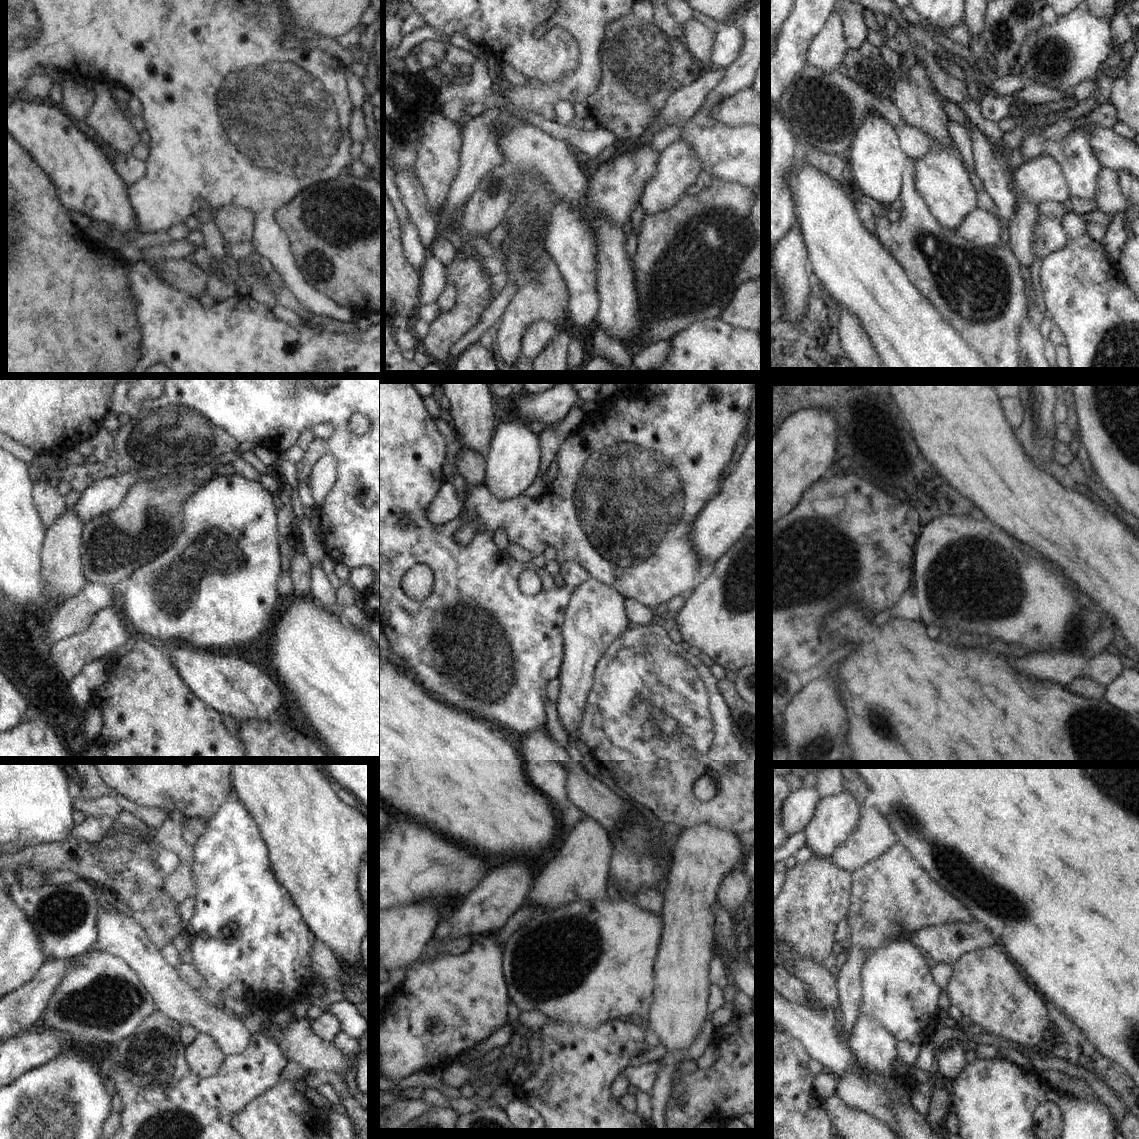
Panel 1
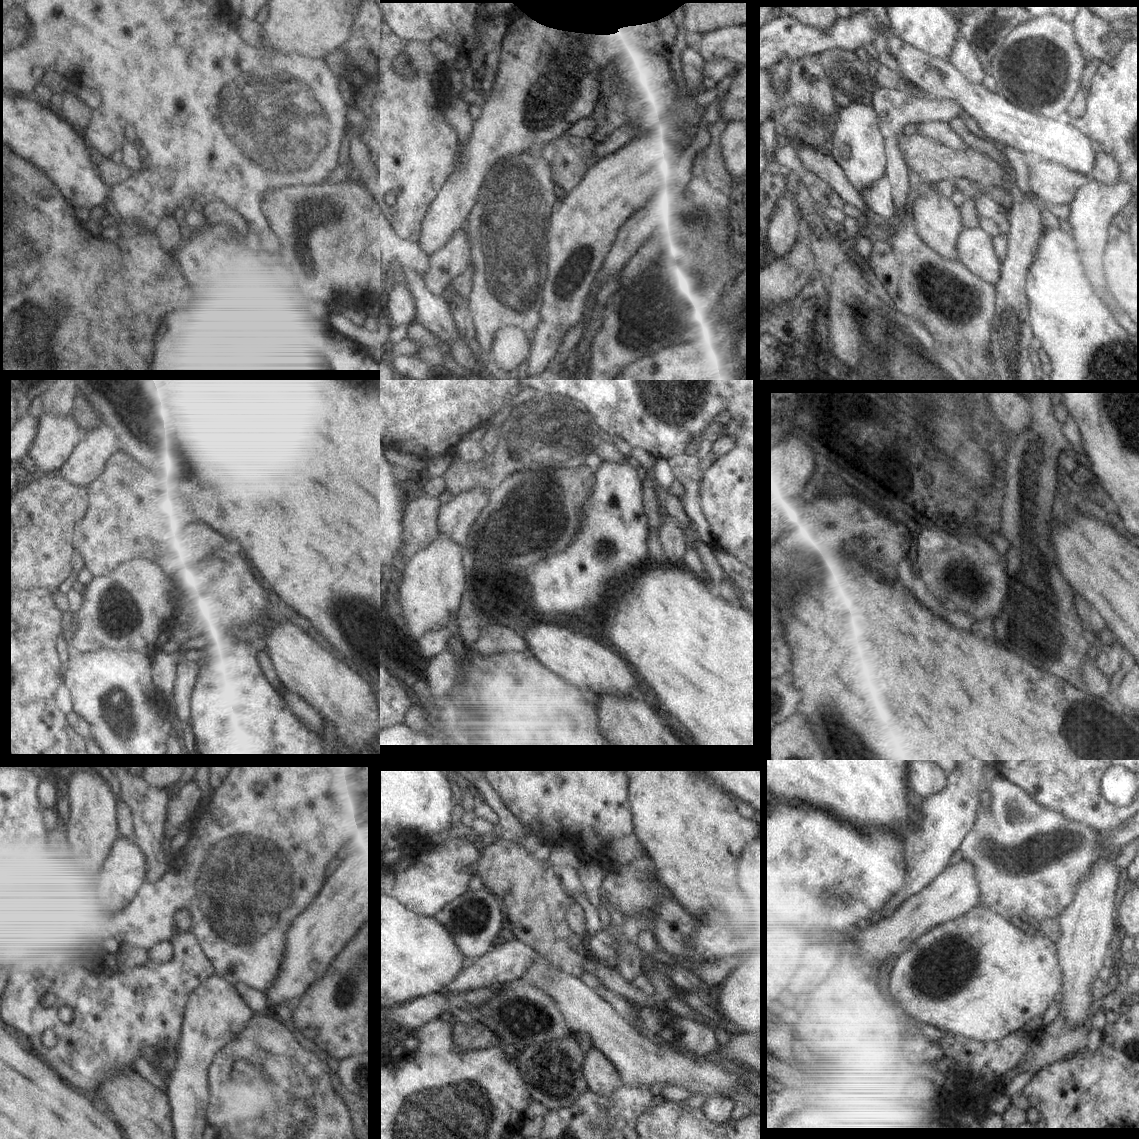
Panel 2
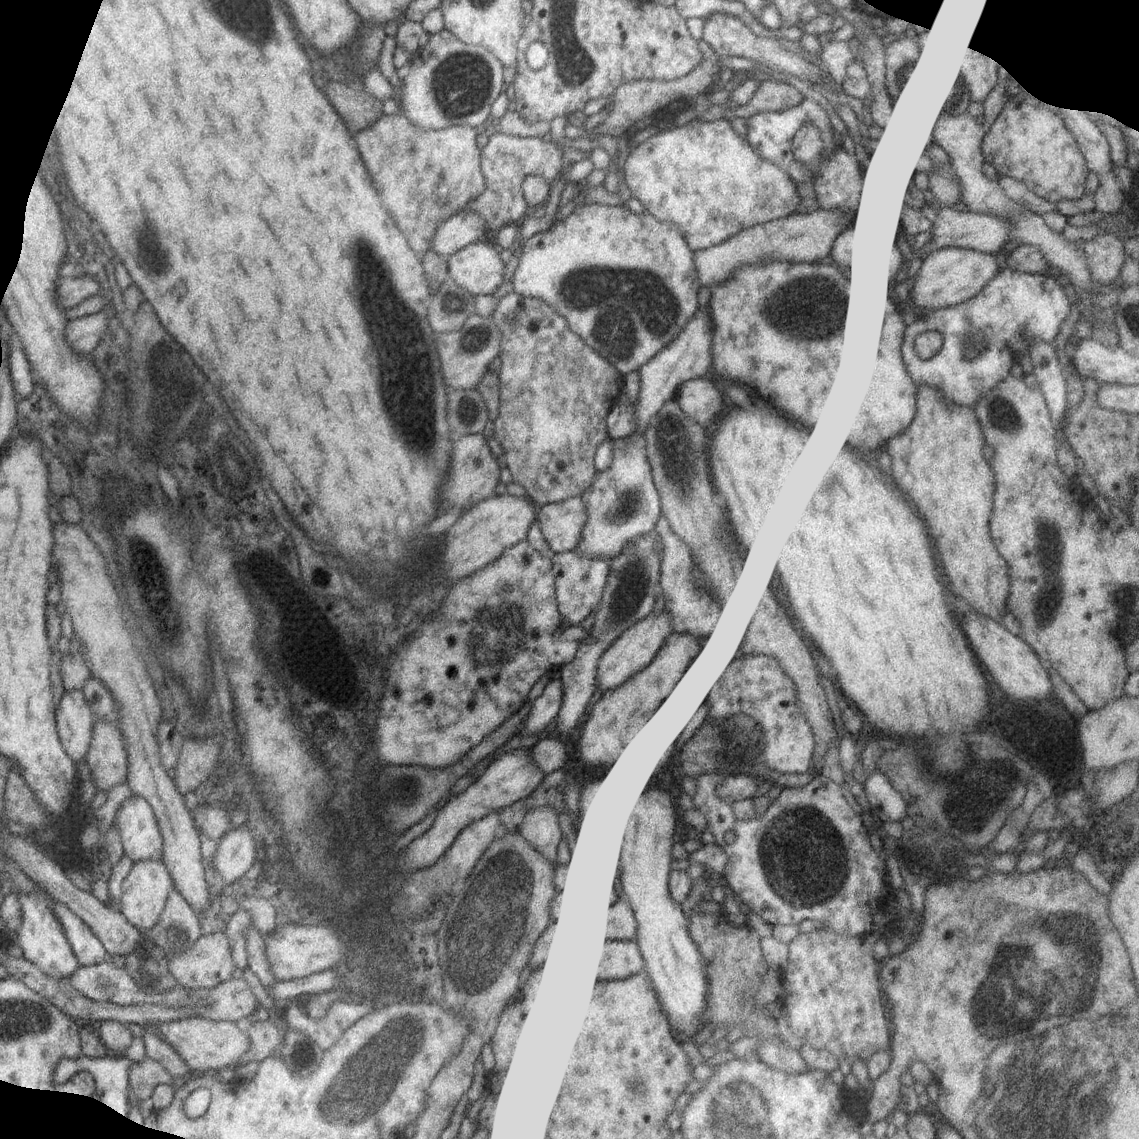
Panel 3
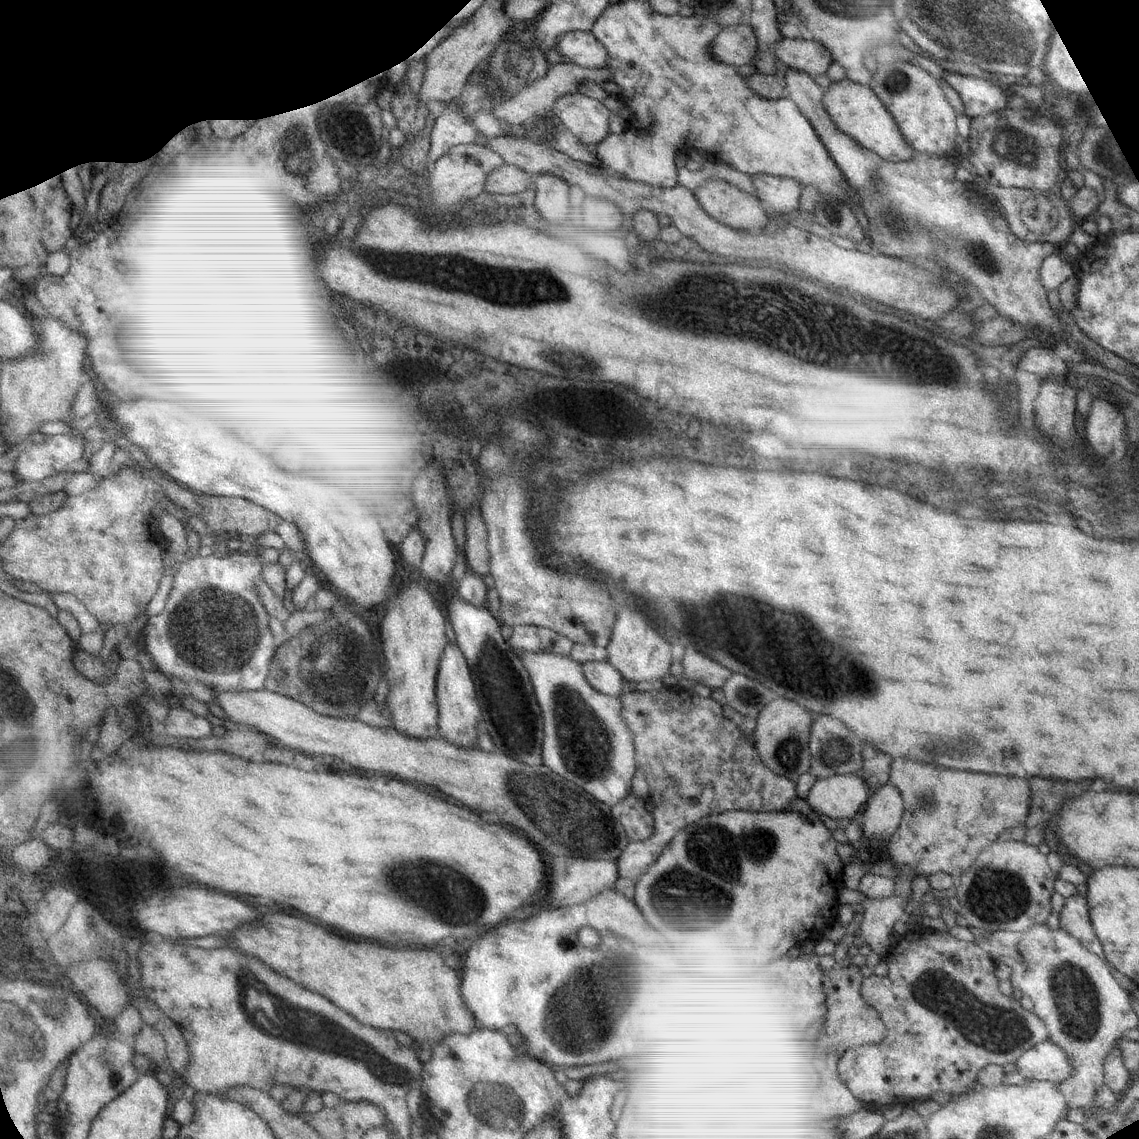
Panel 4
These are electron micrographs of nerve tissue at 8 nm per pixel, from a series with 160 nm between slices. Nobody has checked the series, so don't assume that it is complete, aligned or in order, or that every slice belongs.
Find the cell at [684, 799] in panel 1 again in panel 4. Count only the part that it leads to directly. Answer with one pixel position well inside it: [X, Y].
[697, 764]

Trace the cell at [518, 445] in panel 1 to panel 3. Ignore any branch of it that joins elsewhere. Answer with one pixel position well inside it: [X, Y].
[635, 647]

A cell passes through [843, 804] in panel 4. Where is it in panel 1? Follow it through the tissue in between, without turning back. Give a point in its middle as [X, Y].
[836, 818]

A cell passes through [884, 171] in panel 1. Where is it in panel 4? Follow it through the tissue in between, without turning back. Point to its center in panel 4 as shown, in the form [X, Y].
[587, 119]

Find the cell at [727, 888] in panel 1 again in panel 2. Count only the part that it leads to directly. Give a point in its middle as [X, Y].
[1134, 912]

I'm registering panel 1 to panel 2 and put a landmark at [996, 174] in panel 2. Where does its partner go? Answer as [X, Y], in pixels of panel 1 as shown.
[1011, 160]

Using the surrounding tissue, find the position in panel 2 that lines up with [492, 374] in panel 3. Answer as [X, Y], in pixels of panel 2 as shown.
[344, 1127]

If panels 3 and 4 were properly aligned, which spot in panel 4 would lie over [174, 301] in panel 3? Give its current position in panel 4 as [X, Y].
[1019, 538]

